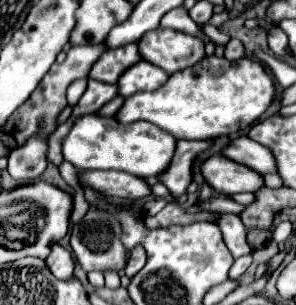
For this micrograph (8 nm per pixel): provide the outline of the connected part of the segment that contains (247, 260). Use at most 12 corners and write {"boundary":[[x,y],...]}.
{"boundary":[[253,254],[241,256],[231,266],[229,278],[239,278],[253,262]]}

